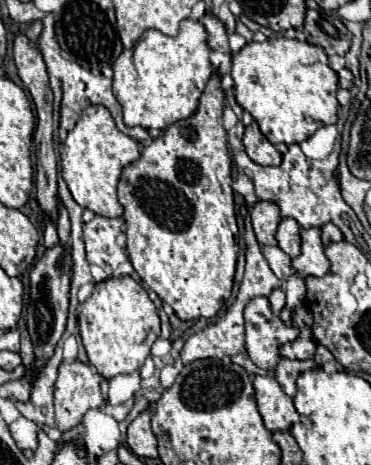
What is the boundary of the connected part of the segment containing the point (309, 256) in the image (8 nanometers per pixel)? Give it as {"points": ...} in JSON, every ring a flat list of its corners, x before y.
{"points":[[317,227,301,231,301,255,293,259,293,269,301,279,309,277,311,273,317,277,329,271,329,261,323,253,321,231]]}

